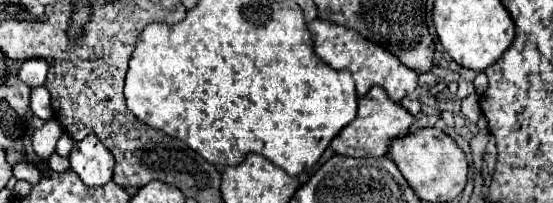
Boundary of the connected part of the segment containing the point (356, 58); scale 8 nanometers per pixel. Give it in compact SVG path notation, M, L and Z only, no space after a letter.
M314 19L308 27L314 35L316 55L334 69L350 71L356 81L358 97L364 97L374 85L380 85L386 89L388 97L398 103L400 99L404 99L406 95L410 95L418 87L418 73L414 69L406 69L406 65L396 55L392 55L384 47L368 41L360 33L356 33L348 27L336 25L332 21L324 21L324 19Z

